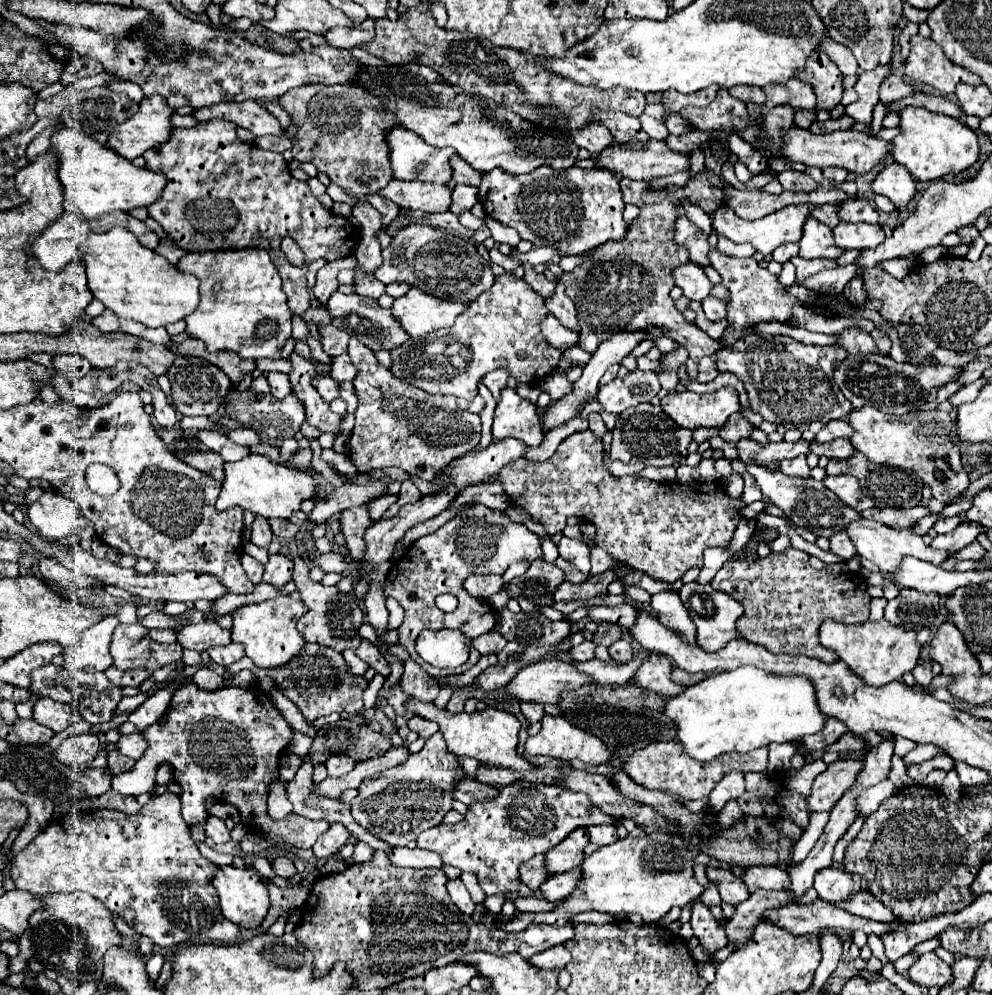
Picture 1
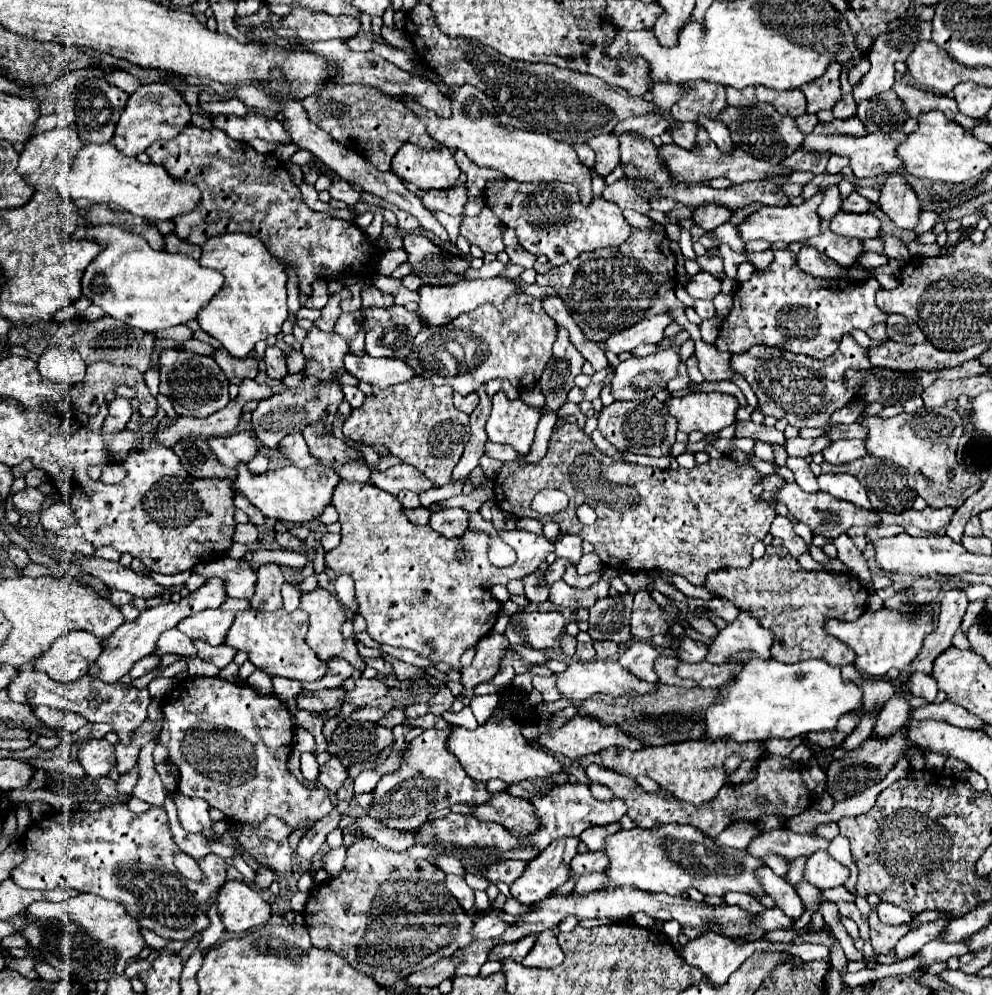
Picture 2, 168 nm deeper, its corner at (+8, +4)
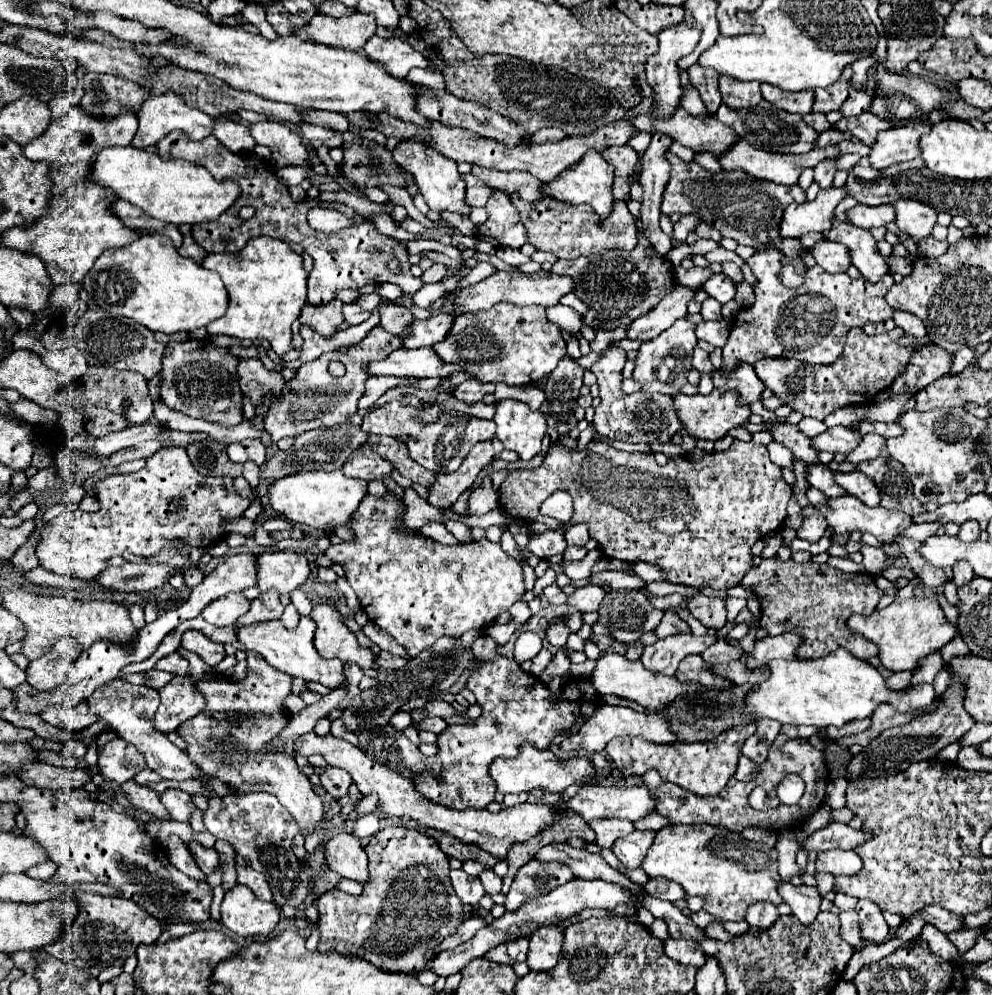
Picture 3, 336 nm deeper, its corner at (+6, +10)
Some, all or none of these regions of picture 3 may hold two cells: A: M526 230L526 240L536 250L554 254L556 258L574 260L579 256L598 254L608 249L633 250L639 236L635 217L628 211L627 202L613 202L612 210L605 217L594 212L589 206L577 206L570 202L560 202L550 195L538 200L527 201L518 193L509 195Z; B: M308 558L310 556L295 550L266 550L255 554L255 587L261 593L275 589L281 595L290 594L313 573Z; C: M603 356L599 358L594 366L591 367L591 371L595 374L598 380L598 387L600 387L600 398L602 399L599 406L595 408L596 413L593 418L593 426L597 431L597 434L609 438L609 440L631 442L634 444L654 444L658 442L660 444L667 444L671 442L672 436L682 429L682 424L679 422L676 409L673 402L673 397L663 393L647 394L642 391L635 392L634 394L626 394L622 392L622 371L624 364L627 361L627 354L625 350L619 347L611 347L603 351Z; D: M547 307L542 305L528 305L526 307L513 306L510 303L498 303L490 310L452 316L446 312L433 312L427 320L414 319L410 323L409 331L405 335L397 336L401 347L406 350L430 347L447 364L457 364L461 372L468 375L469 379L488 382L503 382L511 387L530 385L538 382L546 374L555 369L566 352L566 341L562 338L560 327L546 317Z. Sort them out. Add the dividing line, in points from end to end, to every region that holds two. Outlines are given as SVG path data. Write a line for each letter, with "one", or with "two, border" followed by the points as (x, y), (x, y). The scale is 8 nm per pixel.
A: one
B: one
C: one
D: two, border (454, 318), (452, 325), (443, 338), (428, 346)

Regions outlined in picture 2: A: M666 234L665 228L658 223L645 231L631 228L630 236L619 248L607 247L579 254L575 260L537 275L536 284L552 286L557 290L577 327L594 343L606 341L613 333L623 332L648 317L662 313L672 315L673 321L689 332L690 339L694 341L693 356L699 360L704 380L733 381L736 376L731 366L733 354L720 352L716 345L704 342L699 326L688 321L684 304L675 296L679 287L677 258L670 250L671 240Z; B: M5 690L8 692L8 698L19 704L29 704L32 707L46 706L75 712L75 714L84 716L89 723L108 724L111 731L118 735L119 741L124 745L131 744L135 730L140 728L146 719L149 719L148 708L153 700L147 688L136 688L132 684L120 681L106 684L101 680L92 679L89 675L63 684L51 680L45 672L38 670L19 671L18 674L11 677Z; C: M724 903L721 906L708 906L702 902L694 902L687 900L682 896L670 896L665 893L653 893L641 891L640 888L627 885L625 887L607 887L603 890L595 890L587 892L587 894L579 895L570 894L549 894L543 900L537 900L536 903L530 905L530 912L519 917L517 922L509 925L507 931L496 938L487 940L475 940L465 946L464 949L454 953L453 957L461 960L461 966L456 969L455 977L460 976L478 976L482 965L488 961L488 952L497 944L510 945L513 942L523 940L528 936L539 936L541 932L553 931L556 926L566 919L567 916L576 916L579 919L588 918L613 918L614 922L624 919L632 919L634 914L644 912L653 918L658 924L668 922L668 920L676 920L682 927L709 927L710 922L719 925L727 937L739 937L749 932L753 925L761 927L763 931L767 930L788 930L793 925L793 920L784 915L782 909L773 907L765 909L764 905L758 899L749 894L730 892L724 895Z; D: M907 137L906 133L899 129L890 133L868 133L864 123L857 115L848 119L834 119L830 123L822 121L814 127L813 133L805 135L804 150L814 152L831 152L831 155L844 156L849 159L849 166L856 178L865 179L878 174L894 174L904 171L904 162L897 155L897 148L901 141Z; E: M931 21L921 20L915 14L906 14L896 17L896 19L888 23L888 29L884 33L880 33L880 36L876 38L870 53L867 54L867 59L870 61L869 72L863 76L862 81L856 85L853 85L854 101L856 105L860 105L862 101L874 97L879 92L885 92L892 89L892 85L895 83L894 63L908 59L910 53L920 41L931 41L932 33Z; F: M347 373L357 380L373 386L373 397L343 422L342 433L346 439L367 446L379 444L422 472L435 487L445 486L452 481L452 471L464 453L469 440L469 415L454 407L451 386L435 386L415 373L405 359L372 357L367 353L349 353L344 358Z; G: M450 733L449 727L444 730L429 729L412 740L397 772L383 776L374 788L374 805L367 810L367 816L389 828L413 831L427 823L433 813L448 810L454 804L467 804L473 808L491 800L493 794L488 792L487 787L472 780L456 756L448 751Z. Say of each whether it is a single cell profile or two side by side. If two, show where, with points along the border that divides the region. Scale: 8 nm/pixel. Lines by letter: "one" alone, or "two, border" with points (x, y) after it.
A: one
B: one
C: two, border (725, 904), (736, 905), (753, 915), (761, 912), (764, 908)
D: two, border (813, 133), (855, 136), (868, 133)
E: one
F: two, border (417, 375), (385, 388), (373, 387)
G: one

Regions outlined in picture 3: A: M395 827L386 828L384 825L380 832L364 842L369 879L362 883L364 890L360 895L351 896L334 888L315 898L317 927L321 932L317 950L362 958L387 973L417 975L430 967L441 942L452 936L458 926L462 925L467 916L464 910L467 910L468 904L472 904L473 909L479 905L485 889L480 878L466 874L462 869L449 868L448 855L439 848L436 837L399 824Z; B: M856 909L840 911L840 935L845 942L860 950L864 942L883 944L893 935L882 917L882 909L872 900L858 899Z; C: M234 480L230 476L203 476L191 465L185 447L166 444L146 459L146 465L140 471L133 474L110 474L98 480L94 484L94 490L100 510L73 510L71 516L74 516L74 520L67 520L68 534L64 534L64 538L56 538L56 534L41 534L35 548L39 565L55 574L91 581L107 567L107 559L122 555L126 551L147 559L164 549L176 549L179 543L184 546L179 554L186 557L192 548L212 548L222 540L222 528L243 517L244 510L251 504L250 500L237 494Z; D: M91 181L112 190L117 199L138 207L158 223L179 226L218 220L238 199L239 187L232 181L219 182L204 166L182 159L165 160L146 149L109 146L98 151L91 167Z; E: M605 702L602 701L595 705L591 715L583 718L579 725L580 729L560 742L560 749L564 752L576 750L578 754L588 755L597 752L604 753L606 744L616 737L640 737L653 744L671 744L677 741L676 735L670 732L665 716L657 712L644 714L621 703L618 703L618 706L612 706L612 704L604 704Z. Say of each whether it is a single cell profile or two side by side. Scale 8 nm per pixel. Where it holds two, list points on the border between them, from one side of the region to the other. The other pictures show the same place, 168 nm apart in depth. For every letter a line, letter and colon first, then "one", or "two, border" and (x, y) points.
A: two, border (451, 869), (448, 872), (451, 885), (457, 897), (466, 906)
B: two, border (856, 909), (860, 925), (860, 936), (864, 941)
C: one
D: one
E: one

